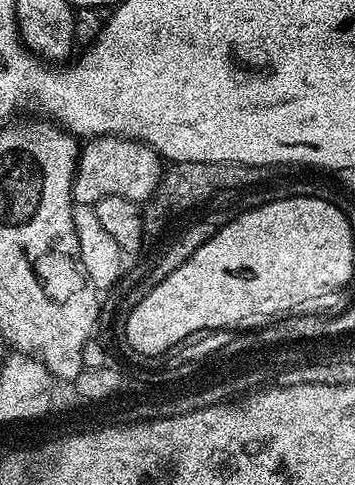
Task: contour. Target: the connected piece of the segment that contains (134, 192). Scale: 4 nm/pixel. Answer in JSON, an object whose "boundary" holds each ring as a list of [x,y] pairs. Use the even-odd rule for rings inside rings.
{"boundary":[[[117,136],[91,138],[81,147],[78,155],[72,196],[82,208],[93,207],[94,203],[104,200],[104,196],[124,196],[124,200],[146,204],[157,193],[163,171],[163,159],[144,142]]]}

